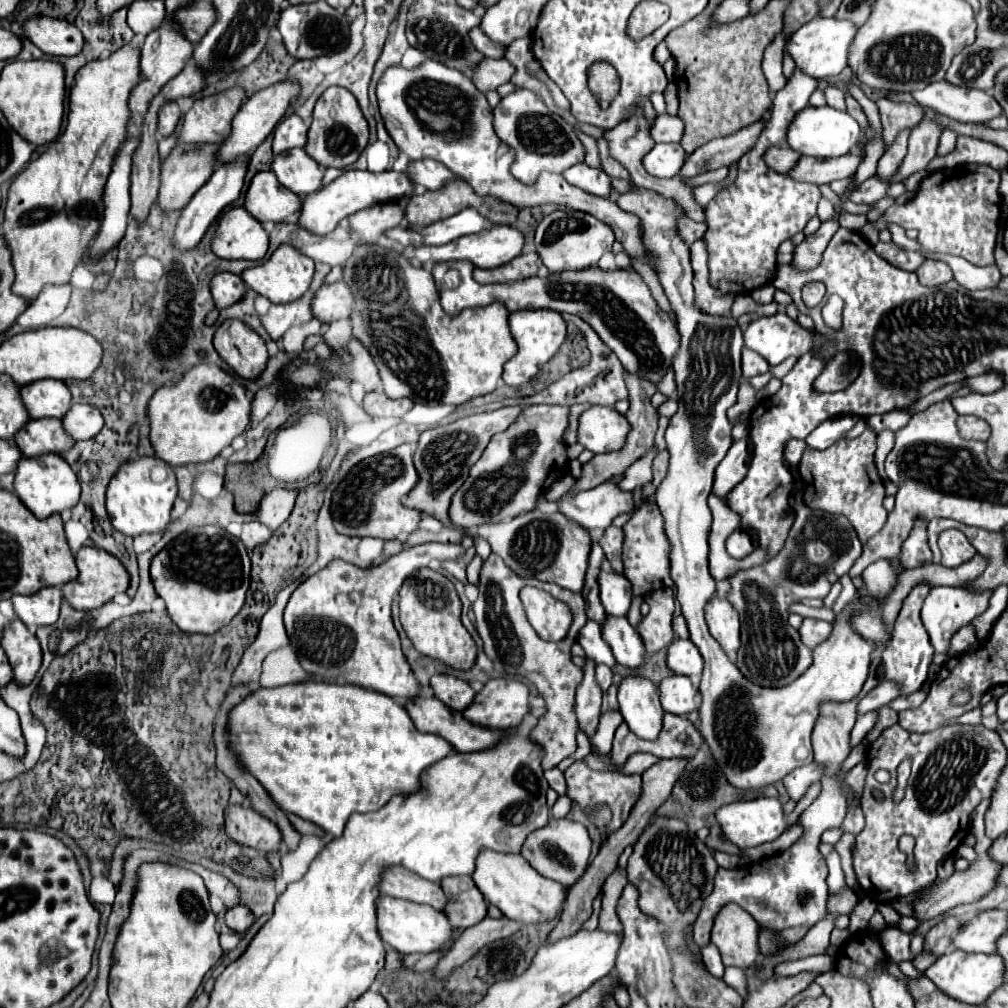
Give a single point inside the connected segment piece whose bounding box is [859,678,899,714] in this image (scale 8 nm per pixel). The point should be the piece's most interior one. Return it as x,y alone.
884,692

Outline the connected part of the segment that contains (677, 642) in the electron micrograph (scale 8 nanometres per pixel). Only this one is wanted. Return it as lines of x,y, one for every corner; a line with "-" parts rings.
675,638
667,650
667,666
675,674
683,674
683,676
691,678
691,682
697,686
701,680
703,658
691,640

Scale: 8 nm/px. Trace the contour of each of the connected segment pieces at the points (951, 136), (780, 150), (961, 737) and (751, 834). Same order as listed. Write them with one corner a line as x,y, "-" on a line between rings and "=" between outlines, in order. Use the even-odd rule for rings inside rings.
943,130
941,140
939,140
937,156
947,156
947,154
955,148
955,142
957,142
957,132
953,132
953,130
=
781,142
781,144
771,146
771,148
765,152
763,160
767,162
767,166
769,166
771,170
785,174
785,172
789,172
789,170
795,166
795,162
799,160
799,154
797,154
795,150
791,150
791,146
789,146
787,142
=
897,723
881,732
869,746
867,762
869,774
861,796
865,828
857,836
853,868
859,886
871,900
889,902
913,894
937,878
937,864
967,836
969,814
981,800
991,796
997,776
1007,764
1007,748
995,730
987,730
985,726
951,724
933,732
913,734
-
905,758
911,760
911,776
903,802
893,804
891,794
897,786
897,766
-
877,770
887,770
891,780
887,784
877,782
873,776
-
875,790
883,794
883,800
875,800
-
903,834
915,838
915,870
907,866
907,856
897,848
=
755,798
755,800
741,800
731,802
727,806
721,806
721,810
715,812
715,820
723,830
723,836
733,842
739,850
759,846
765,842
773,842
779,838
787,826
783,816
783,806
777,798

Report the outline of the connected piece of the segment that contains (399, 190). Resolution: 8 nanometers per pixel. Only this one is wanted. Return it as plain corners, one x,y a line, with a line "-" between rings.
351,170
351,172
343,172
339,178
335,178
331,184
323,186
321,190
317,190
315,194
307,194
303,198
303,210
299,214
297,226
311,232
311,234
329,234
337,228
337,224
343,218
349,218
351,214
371,208
379,202
391,202
391,200
401,200
405,196
413,196
413,182
407,178
405,172
381,172
381,174
373,174
373,172
361,172
361,170

